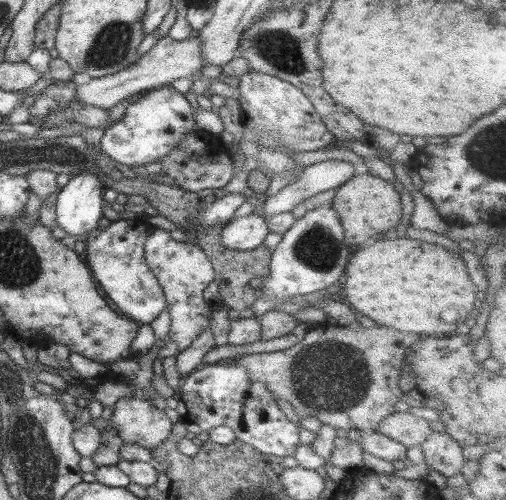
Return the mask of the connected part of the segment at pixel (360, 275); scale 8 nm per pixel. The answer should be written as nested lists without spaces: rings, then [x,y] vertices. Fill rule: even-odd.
[[[398,237],[398,240],[378,240],[350,258],[344,294],[350,306],[382,326],[434,336],[454,333],[458,324],[468,318],[476,302],[476,285],[470,282],[458,255],[436,244]]]

